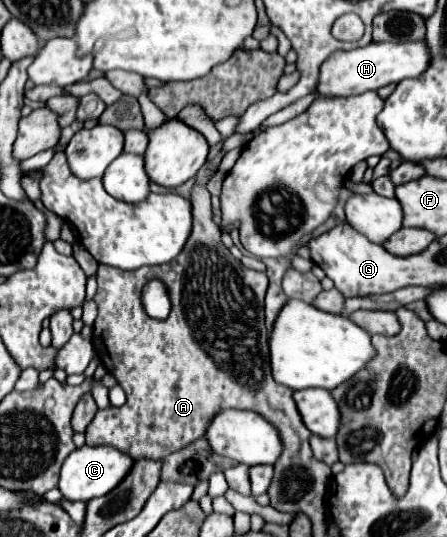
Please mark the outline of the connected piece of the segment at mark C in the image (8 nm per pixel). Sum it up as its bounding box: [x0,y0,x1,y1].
[59,445,133,501]

